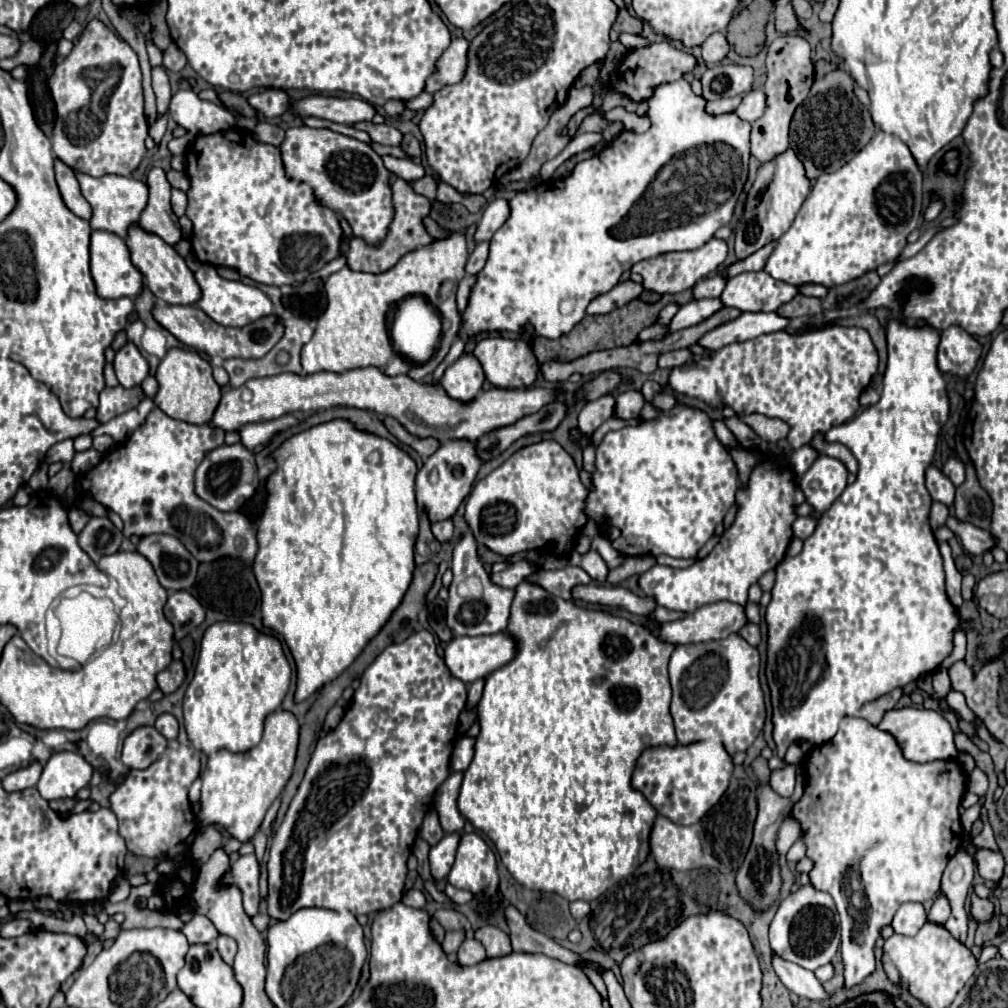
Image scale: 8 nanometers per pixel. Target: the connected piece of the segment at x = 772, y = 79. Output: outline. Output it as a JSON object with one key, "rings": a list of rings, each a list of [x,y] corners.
{"rings":[[[800,33],[780,35],[768,47],[766,57],[768,79],[764,91],[768,95],[768,111],[752,123],[752,155],[760,163],[768,163],[782,155],[788,149],[788,129],[796,107],[808,97],[808,91],[814,81],[814,67],[810,61],[810,45]]]}

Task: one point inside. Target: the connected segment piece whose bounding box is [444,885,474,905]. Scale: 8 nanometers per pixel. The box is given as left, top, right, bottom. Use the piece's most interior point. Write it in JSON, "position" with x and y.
{"position":[459,896]}

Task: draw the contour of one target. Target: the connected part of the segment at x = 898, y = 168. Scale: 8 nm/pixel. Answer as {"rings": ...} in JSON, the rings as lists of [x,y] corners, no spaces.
{"rings":[[[878,131],[872,137],[872,141],[852,161],[840,167],[840,171],[820,175],[820,179],[816,179],[794,223],[776,241],[772,255],[766,259],[764,271],[770,273],[774,279],[796,287],[804,283],[836,287],[852,279],[858,279],[884,263],[894,261],[904,249],[908,235],[916,227],[920,227],[924,197],[922,183],[924,177],[918,171],[916,161],[908,151],[908,145],[900,143],[900,139],[892,139],[892,135],[884,135],[882,131]]]}

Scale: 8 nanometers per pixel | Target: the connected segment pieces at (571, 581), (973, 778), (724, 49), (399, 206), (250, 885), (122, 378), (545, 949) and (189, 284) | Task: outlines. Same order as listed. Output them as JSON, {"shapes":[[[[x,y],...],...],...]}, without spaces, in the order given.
{"shapes":[[[[564,567],[556,571],[540,571],[540,575],[532,575],[528,581],[544,587],[556,597],[572,601],[572,589],[576,585],[588,585],[592,579],[580,567]]],[[[978,767],[968,776],[967,790],[977,794],[979,797],[985,796],[989,786],[986,774]]],[[[712,33],[704,43],[702,43],[702,59],[706,63],[718,63],[722,61],[730,51],[730,43],[726,41],[724,33]]],[[[396,179],[392,185],[394,191],[394,207],[396,207],[396,219],[392,221],[392,227],[388,231],[388,239],[380,245],[380,247],[368,247],[368,243],[364,243],[362,239],[352,237],[350,239],[350,249],[346,253],[346,265],[352,271],[362,271],[362,273],[384,273],[390,267],[394,267],[398,263],[398,259],[402,259],[406,253],[422,249],[426,245],[430,245],[430,241],[434,241],[434,237],[428,235],[426,227],[424,227],[424,217],[430,215],[432,211],[432,201],[424,195],[418,195],[410,183],[406,183],[404,179]]],[[[242,855],[238,861],[230,863],[230,869],[222,875],[222,885],[232,885],[242,891],[244,897],[244,911],[248,917],[254,917],[260,909],[260,893],[258,893],[258,877],[260,877],[260,863],[256,855]]],[[[126,343],[116,353],[114,371],[116,371],[116,377],[118,377],[120,385],[126,387],[126,389],[130,389],[130,387],[140,385],[146,379],[150,367],[148,367],[148,361],[138,351],[138,347],[134,343]]],[[[508,905],[502,915],[504,915],[504,919],[506,919],[506,923],[508,923],[510,931],[512,931],[512,947],[514,947],[514,951],[518,951],[518,953],[542,953],[542,955],[558,959],[558,961],[562,961],[566,965],[576,965],[576,967],[580,967],[584,963],[586,967],[594,969],[600,975],[606,971],[606,967],[598,965],[598,963],[584,961],[578,953],[574,953],[574,951],[562,947],[560,943],[556,943],[554,939],[534,931],[524,921],[524,915],[516,907]]],[[[132,227],[128,233],[126,245],[132,253],[132,263],[142,273],[146,287],[162,301],[170,305],[196,305],[202,297],[200,285],[194,279],[194,273],[188,269],[184,257],[176,253],[174,247],[168,247],[162,239],[156,239],[156,235],[148,235],[142,227]]]]}

